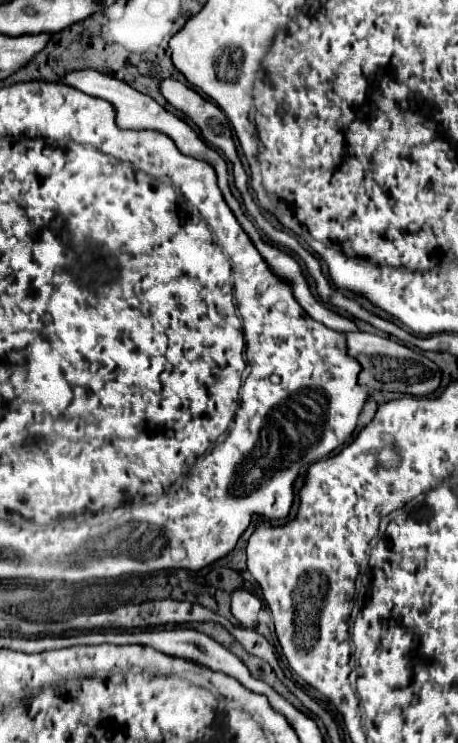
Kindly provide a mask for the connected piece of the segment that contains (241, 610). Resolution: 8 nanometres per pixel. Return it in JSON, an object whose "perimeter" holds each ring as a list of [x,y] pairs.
{"perimeter":[[[238,589],[232,593],[232,615],[240,621],[242,627],[256,629],[260,609],[262,609],[262,603],[254,595],[250,595],[248,591]]]}

